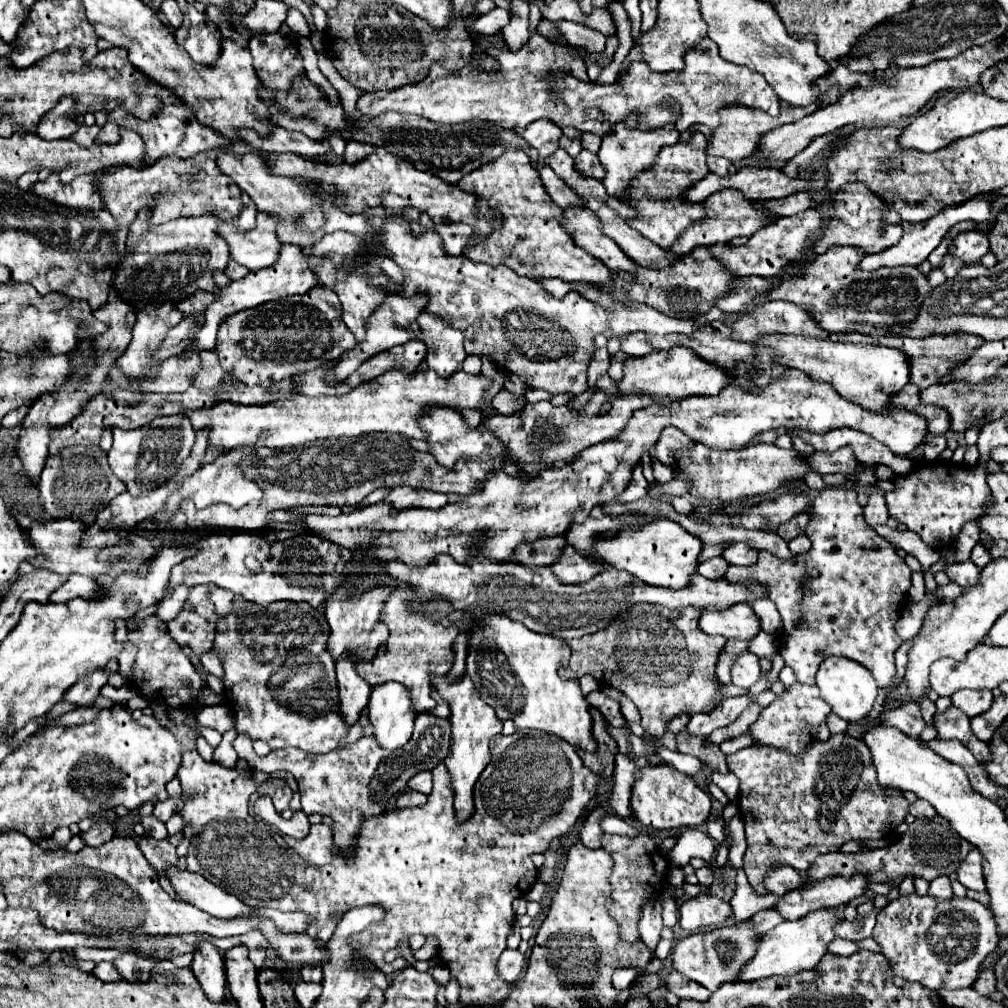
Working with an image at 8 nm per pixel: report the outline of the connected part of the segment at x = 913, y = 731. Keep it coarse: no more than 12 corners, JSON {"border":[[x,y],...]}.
{"border":[[915,701],[881,713],[881,723],[919,739],[927,725]]}

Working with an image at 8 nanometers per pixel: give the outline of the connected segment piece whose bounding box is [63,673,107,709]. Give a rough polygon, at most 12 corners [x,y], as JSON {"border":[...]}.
{"border":[[91,673],[67,689],[63,701],[91,707],[107,673]]}

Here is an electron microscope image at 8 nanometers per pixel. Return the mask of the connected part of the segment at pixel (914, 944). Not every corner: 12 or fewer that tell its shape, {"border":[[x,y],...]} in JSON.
{"border":[[915,893],[881,909],[873,939],[895,975],[973,987],[999,943],[969,897]]}

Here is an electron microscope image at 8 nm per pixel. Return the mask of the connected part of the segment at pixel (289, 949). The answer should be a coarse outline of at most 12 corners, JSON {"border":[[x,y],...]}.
{"border":[[271,921],[257,929],[277,955],[303,967],[327,961],[307,933],[281,933]]}

